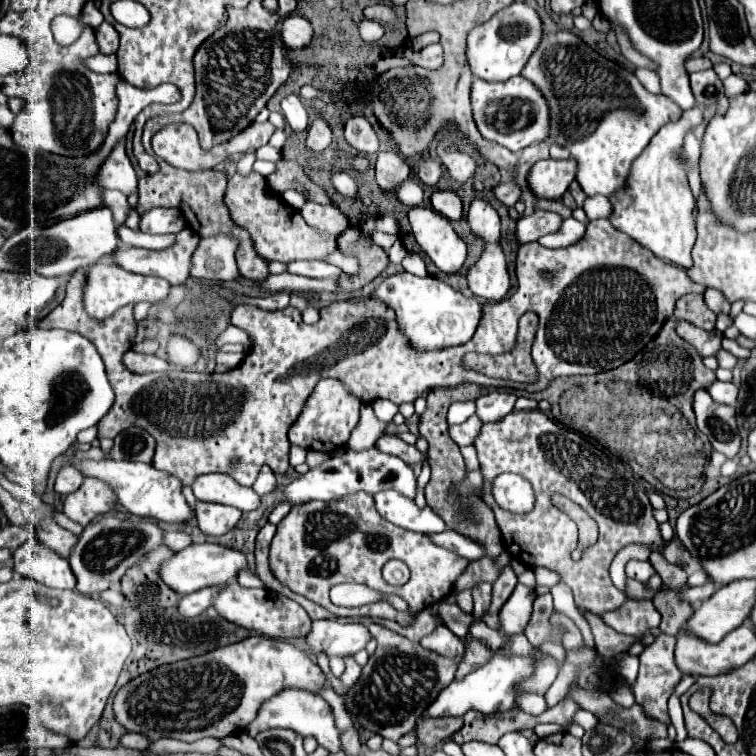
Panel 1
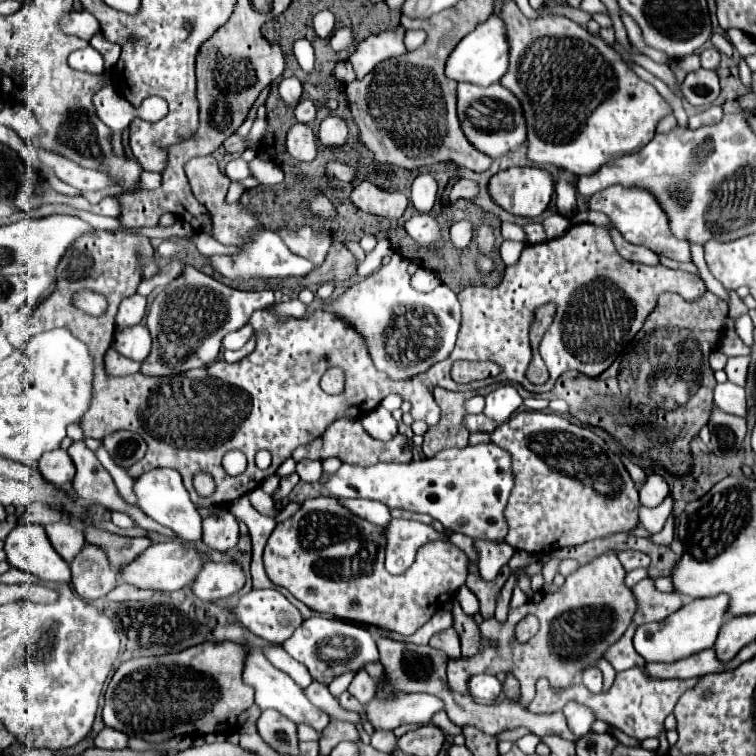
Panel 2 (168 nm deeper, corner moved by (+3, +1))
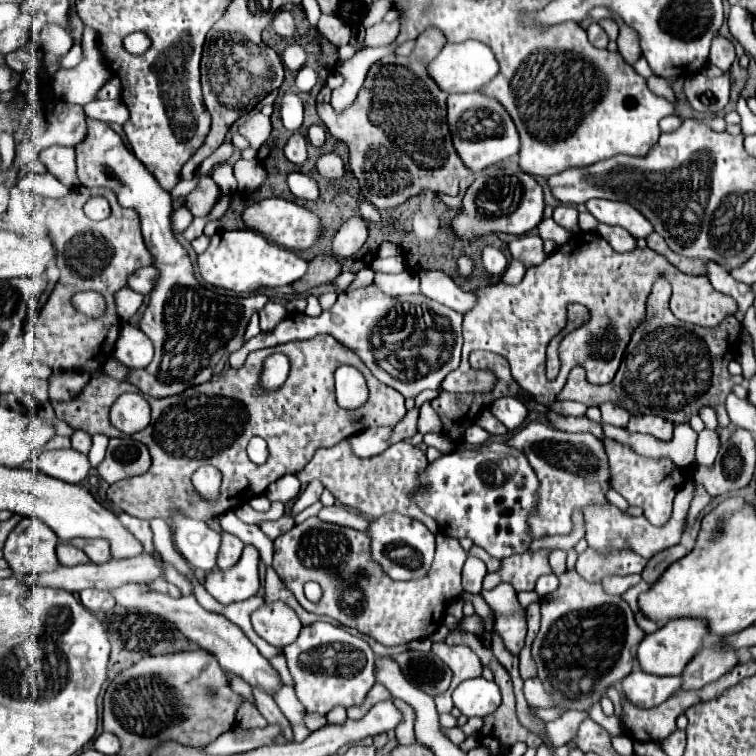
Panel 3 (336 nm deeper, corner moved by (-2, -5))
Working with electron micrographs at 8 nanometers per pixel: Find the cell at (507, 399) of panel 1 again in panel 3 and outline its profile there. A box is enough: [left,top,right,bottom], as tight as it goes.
[490,397,528,431]

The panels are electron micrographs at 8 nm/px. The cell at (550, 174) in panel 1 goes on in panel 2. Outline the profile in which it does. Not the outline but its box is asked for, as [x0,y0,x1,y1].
[489,167,553,217]

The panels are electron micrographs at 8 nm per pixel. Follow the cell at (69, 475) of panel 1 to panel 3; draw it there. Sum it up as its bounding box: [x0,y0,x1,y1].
[38,449,90,483]

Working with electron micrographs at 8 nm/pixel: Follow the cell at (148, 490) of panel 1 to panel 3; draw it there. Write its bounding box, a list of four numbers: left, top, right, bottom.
[172,511,220,571]

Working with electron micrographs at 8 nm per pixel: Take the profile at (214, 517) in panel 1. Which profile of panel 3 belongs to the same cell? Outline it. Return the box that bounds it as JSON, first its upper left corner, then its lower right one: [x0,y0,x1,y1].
[218,531,244,569]

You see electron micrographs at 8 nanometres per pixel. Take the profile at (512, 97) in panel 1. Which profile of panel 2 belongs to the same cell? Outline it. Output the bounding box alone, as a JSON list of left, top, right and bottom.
[457,83,527,159]

